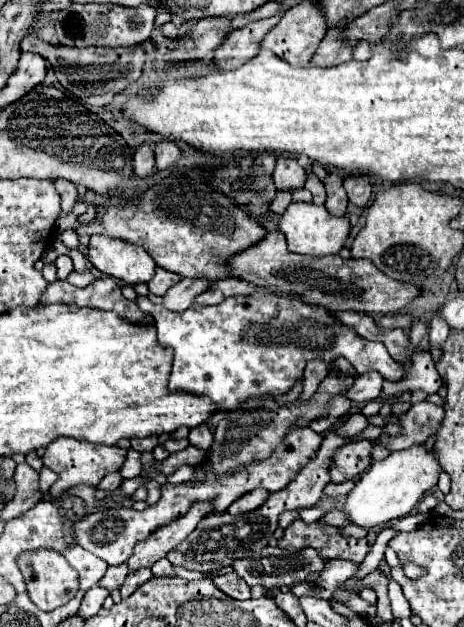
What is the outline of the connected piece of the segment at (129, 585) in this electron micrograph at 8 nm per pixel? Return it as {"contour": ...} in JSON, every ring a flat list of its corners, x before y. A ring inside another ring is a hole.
{"contour":[[138,569,136,573,130,573,124,581,124,585,120,587,120,595,122,599,128,599,144,581,148,581,152,577,152,571,150,569]]}

